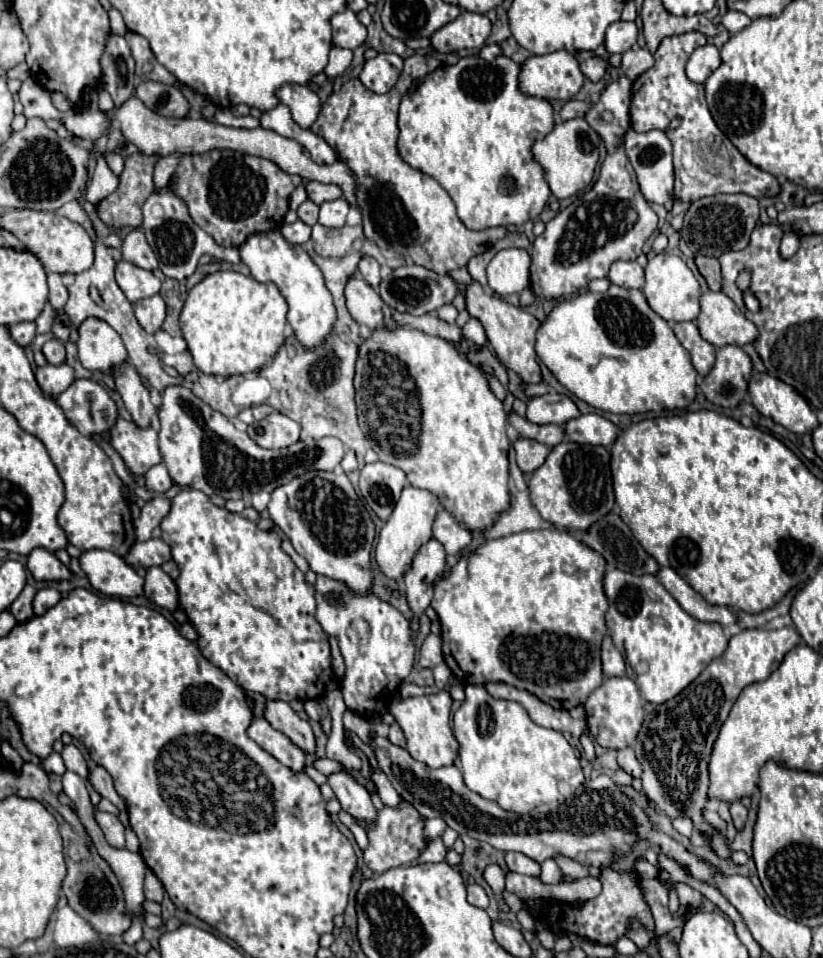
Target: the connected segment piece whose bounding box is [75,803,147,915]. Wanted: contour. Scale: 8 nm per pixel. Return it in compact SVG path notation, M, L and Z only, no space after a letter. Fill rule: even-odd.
M75 803L77 807L77 815L81 817L89 837L93 839L97 853L109 863L109 867L113 869L113 873L117 875L123 893L125 893L125 901L131 913L141 913L143 915L143 901L145 901L144 879L145 879L145 861L139 853L131 853L129 849L113 849L101 829L97 827L95 819L93 819L93 805L91 803Z

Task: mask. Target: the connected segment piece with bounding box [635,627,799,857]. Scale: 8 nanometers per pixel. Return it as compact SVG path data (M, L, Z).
M783 627L777 631L743 629L729 639L725 653L713 659L689 687L685 687L671 701L655 705L655 711L645 717L645 723L637 735L635 753L643 765L641 781L647 797L655 801L669 817L691 817L699 831L713 837L711 847L721 857L729 857L727 841L723 835L717 835L701 817L701 809L707 803L707 763L711 747L739 693L751 683L765 681L779 667L785 653L791 651L797 643L799 633L793 627Z

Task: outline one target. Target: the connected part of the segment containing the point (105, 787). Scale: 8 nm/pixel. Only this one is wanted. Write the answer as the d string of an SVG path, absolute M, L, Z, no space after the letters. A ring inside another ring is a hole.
M95 767L95 769L91 769L91 773L89 773L89 781L91 781L93 787L101 793L101 797L109 799L117 809L127 809L127 807L125 807L125 799L115 791L113 777L111 777L103 767Z

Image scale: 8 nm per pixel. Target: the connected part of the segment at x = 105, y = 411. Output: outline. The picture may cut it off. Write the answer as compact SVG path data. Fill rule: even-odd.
M75 379L67 393L61 393L55 401L83 435L89 437L91 433L99 433L109 441L107 433L117 419L117 407L99 383Z

